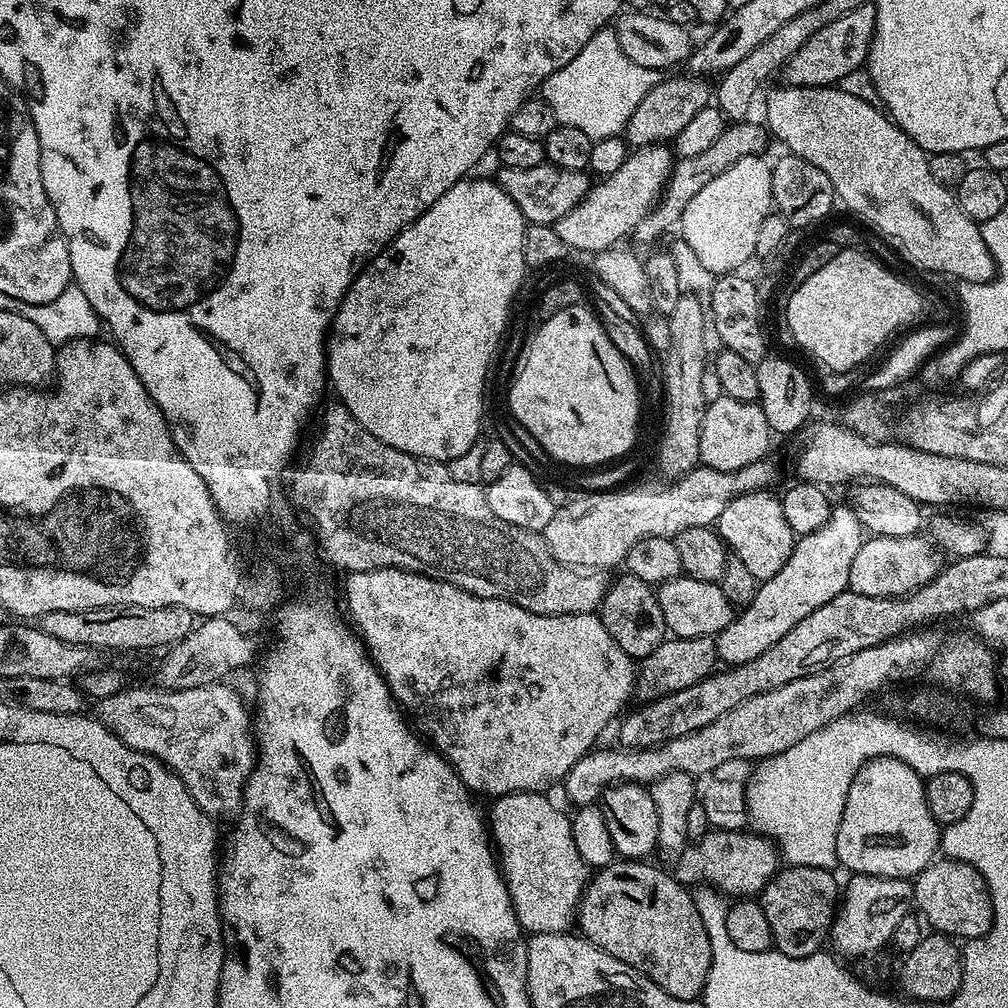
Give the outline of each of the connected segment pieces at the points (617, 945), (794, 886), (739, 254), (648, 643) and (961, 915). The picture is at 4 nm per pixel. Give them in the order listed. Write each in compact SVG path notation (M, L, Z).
M620 858L599 869L589 879L588 887L580 897L579 935L606 954L626 962L626 966L650 978L662 990L666 990L666 994L674 994L674 998L683 1000L700 1000L704 994L712 961L709 930L702 924L702 918L695 909L692 892L681 884L671 871L663 872L662 869L648 863L652 862Z
M793 864L777 871L773 880L765 886L764 891L758 897L758 902L770 924L770 934L775 951L790 958L806 958L825 947L824 944L832 931L832 922L838 915L838 901L842 896L841 885L839 883L836 885L836 880L832 875L833 873L827 868Z
M761 155L739 159L734 166L730 166L730 169L723 171L705 189L700 190L683 211L683 218L678 225L679 231L682 230L681 239L688 242L700 263L715 276L735 273L743 269L740 267L750 258L755 257L758 231L774 208L771 165L763 160Z
M622 574L616 581L611 581L608 593L599 606L598 615L602 626L610 630L610 638L614 638L614 642L618 642L618 646L622 646L622 650L626 650L626 654L636 662L654 654L654 650L658 650L658 646L662 646L669 635L666 618L662 618L662 606L653 585L629 574Z
M940 858L923 868L912 885L912 899L915 911L933 933L967 942L979 940L992 929L992 903L986 882L982 874L961 860Z

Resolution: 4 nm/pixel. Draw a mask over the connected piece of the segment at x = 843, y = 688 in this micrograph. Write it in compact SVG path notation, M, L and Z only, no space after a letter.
M913 630L893 640L858 650L850 658L821 668L797 680L791 680L786 686L778 686L769 692L760 692L754 698L742 702L734 710L722 714L710 726L702 726L697 732L680 736L669 744L660 744L657 748L629 750L623 746L616 748L597 747L587 752L582 759L574 762L562 781L562 789L573 800L573 805L595 804L614 784L642 784L651 786L671 772L684 772L693 778L704 778L716 767L731 759L744 759L759 762L769 756L777 756L790 746L810 738L814 730L822 730L834 718L842 718L847 712L855 712L861 707L864 696L892 684L895 680L904 680L907 676L916 676L929 667L941 647L932 630Z

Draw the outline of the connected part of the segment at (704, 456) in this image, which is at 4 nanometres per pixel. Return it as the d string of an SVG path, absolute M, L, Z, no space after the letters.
M720 395L705 407L701 437L699 438L700 464L716 470L737 472L742 466L765 459L770 446L772 431L766 422L766 414L757 401L738 402L737 399Z

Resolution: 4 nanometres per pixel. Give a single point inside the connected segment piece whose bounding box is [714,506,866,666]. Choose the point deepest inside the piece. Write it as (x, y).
(819, 568)

